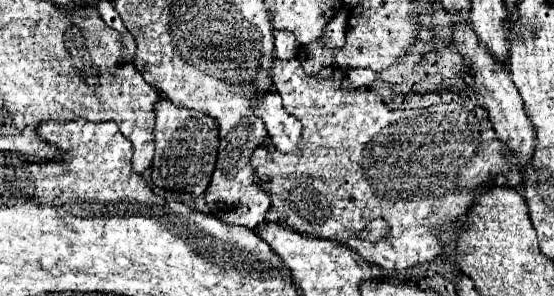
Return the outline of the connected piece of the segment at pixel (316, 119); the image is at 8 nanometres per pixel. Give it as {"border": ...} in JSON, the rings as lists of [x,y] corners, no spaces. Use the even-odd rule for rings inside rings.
{"border":[[[297,58],[289,60],[275,59],[271,65],[271,73],[273,73],[273,89],[283,97],[283,107],[285,111],[289,111],[289,115],[295,115],[299,119],[299,123],[303,125],[301,131],[301,145],[297,151],[293,153],[281,153],[275,155],[275,149],[259,145],[259,149],[253,151],[251,157],[251,165],[255,167],[255,183],[261,185],[261,189],[271,197],[271,207],[279,213],[279,223],[291,227],[297,233],[303,235],[311,235],[311,237],[319,237],[319,239],[331,239],[337,243],[347,245],[349,249],[355,249],[367,263],[375,263],[385,271],[403,271],[407,267],[413,267],[417,263],[425,263],[425,261],[433,261],[433,257],[437,257],[437,253],[443,251],[443,245],[439,243],[439,235],[441,235],[441,225],[443,223],[457,223],[459,219],[465,217],[469,205],[473,203],[473,199],[477,199],[479,195],[483,195],[487,189],[491,189],[493,185],[497,185],[497,181],[501,177],[505,177],[505,173],[511,169],[513,163],[513,153],[509,151],[509,147],[505,143],[501,143],[491,127],[491,121],[487,117],[487,109],[473,105],[471,99],[459,101],[459,103],[447,103],[447,105],[433,105],[427,109],[407,109],[407,111],[399,111],[399,109],[387,109],[385,101],[381,99],[379,93],[371,93],[369,89],[353,89],[353,91],[343,91],[341,89],[341,81],[343,81],[343,71],[337,67],[327,67],[323,69],[319,75],[307,77],[303,73],[303,67]],[[375,217],[381,217],[389,223],[391,227],[391,235],[379,243],[369,243],[357,237],[359,231],[363,231],[367,227],[369,221],[373,221]]]}

